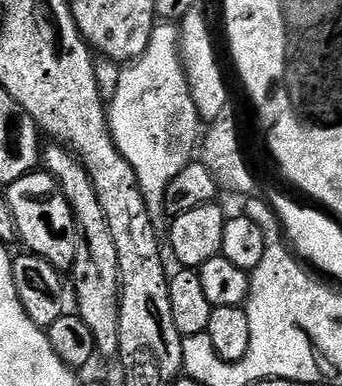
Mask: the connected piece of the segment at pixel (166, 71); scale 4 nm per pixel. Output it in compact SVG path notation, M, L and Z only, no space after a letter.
M161 23L152 28L149 43L139 58L136 58L117 77L115 89L106 110L107 125L115 145L120 154L131 162L137 172L137 184L140 194L144 197L162 198L173 178L189 164L189 147L181 141L180 137L172 131L173 126L181 117L183 111L182 99L190 96L190 89L187 85L186 70L181 62L179 42L181 39L178 28L171 23Z

